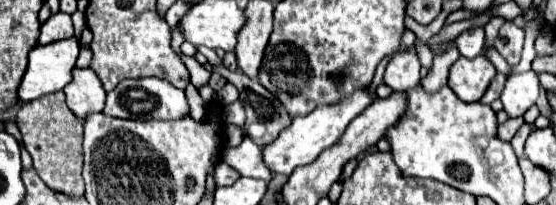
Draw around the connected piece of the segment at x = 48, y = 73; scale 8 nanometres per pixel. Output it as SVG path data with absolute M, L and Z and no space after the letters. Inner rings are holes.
M77 37L61 39L45 47L37 45L37 49L29 53L29 65L19 87L19 101L31 101L61 91L71 81L77 55Z

